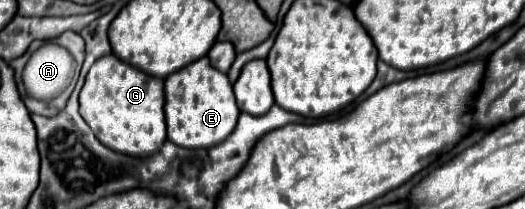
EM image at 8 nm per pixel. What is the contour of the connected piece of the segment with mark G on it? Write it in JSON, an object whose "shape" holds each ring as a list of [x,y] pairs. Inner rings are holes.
{"shape":[[[105,55],[93,63],[87,73],[85,85],[79,93],[81,117],[97,133],[97,139],[109,149],[133,155],[149,157],[167,139],[165,135],[164,81],[149,77],[131,65],[125,65],[117,55]]]}

